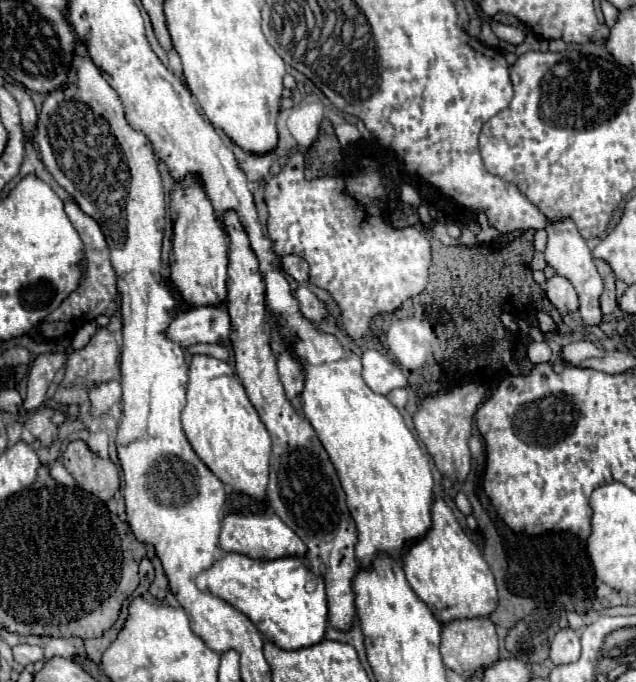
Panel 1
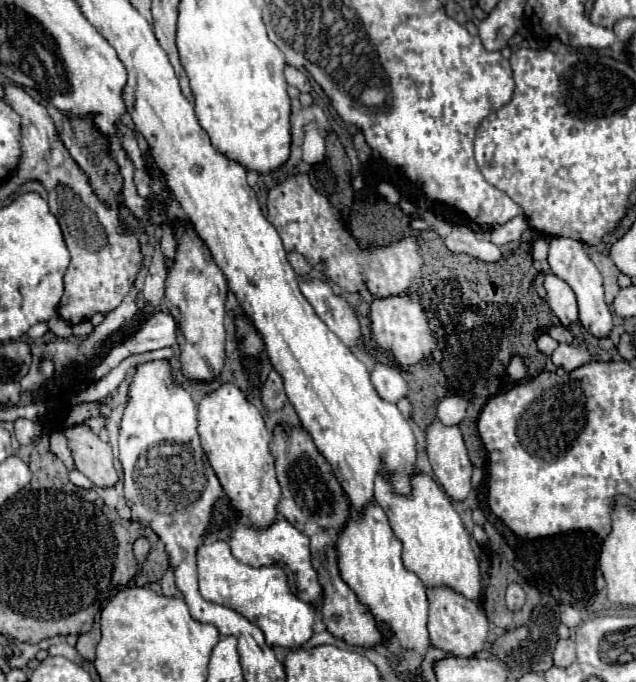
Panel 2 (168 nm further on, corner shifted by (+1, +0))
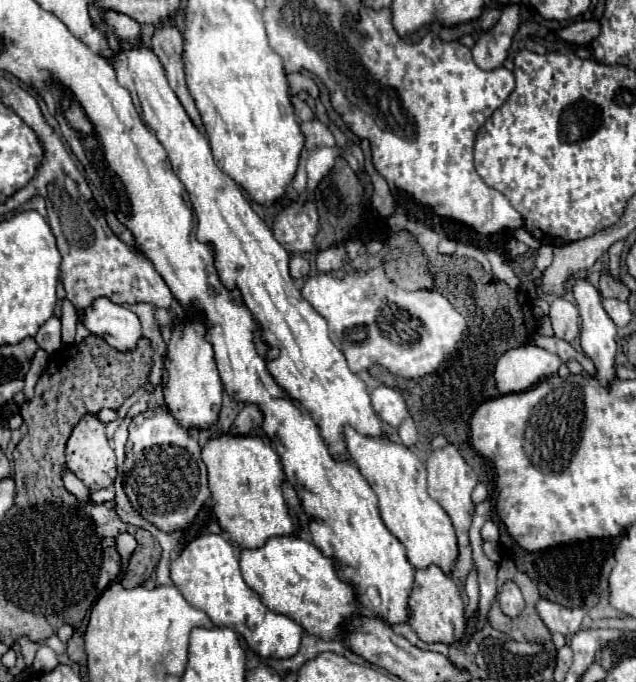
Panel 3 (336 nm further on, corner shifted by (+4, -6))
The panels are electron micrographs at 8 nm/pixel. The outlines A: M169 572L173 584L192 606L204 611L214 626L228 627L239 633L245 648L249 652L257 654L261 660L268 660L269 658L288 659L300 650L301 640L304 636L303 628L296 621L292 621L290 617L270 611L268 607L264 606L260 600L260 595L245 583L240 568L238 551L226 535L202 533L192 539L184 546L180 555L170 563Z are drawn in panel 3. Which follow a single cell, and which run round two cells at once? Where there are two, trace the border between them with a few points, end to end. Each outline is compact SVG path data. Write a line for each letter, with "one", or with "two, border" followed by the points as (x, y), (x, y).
A: one

